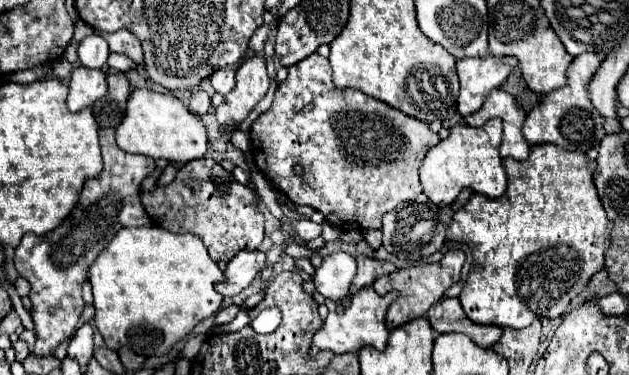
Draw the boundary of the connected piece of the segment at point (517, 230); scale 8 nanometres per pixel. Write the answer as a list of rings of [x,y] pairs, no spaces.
[[[541,144],[531,146],[531,154],[525,162],[505,158],[503,166],[509,180],[507,192],[499,198],[475,193],[461,210],[453,214],[447,232],[449,240],[469,246],[473,256],[463,292],[459,298],[439,300],[427,312],[431,328],[437,334],[463,332],[481,348],[491,348],[501,338],[501,328],[525,328],[537,318],[561,318],[571,300],[583,292],[591,276],[603,268],[605,250],[609,248],[607,232],[611,224],[593,184],[593,172],[597,170],[597,164],[589,160],[587,154],[569,152],[555,144]]]

